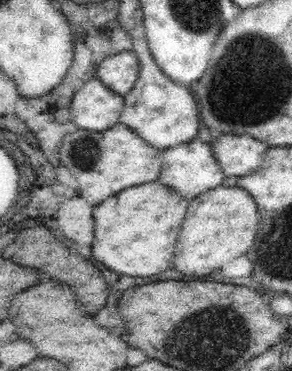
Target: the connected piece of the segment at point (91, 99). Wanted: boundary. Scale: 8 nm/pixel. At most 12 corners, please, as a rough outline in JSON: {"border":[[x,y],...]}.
{"border":[[96,75],[74,92],[71,123],[90,131],[119,122],[123,95]]}

